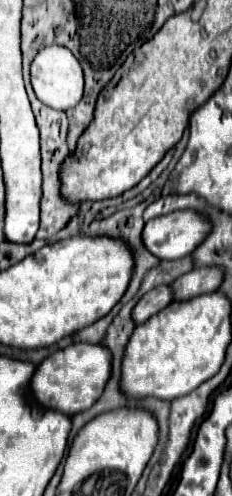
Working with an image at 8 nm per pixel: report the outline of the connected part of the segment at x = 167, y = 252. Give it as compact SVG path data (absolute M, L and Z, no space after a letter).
M181 209L145 223L143 243L159 259L181 259L191 255L207 237L213 225L195 209Z

